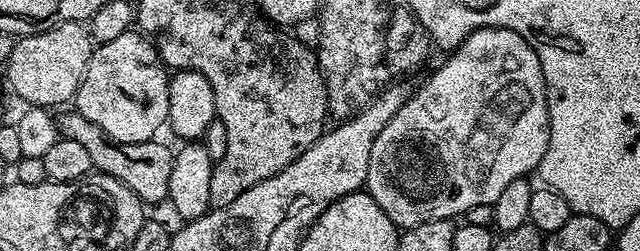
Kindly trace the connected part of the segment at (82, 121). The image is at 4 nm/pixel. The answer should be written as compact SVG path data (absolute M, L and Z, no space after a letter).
M65 110L59 116L59 132L66 140L74 140L86 147L87 154L91 154L91 162L94 169L102 176L110 176L123 186L127 186L146 205L152 206L160 202L168 201L169 187L171 186L171 166L173 165L173 152L165 144L157 144L156 139L144 140L138 144L128 144L111 140L105 135L95 122L87 122L83 114L76 110Z

